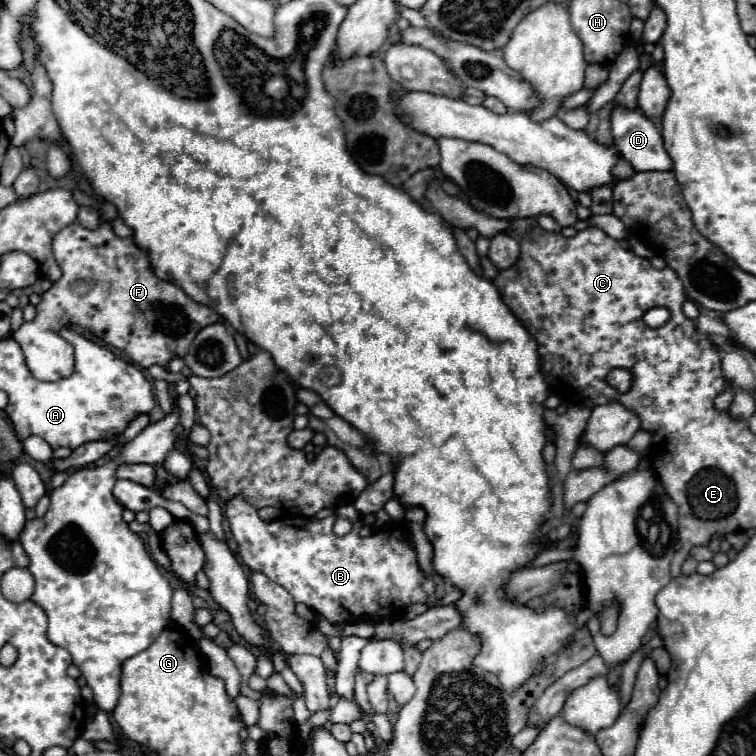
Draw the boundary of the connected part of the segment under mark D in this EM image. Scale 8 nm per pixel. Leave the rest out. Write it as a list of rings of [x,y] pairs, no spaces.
[[[616,106],[612,110],[612,134],[614,134],[614,142],[618,152],[634,166],[636,172],[642,170],[672,170],[672,160],[662,144],[662,134],[656,128],[656,124],[646,118],[644,114],[640,114],[638,110],[626,110],[622,106]]]

